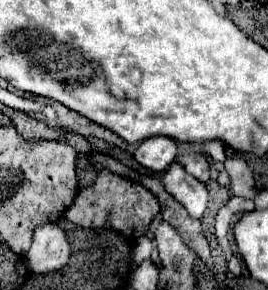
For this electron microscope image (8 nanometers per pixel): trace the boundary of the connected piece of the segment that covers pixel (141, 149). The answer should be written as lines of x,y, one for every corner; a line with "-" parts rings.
149,137
139,143
135,159
151,171
167,171
177,157
177,143
169,137

